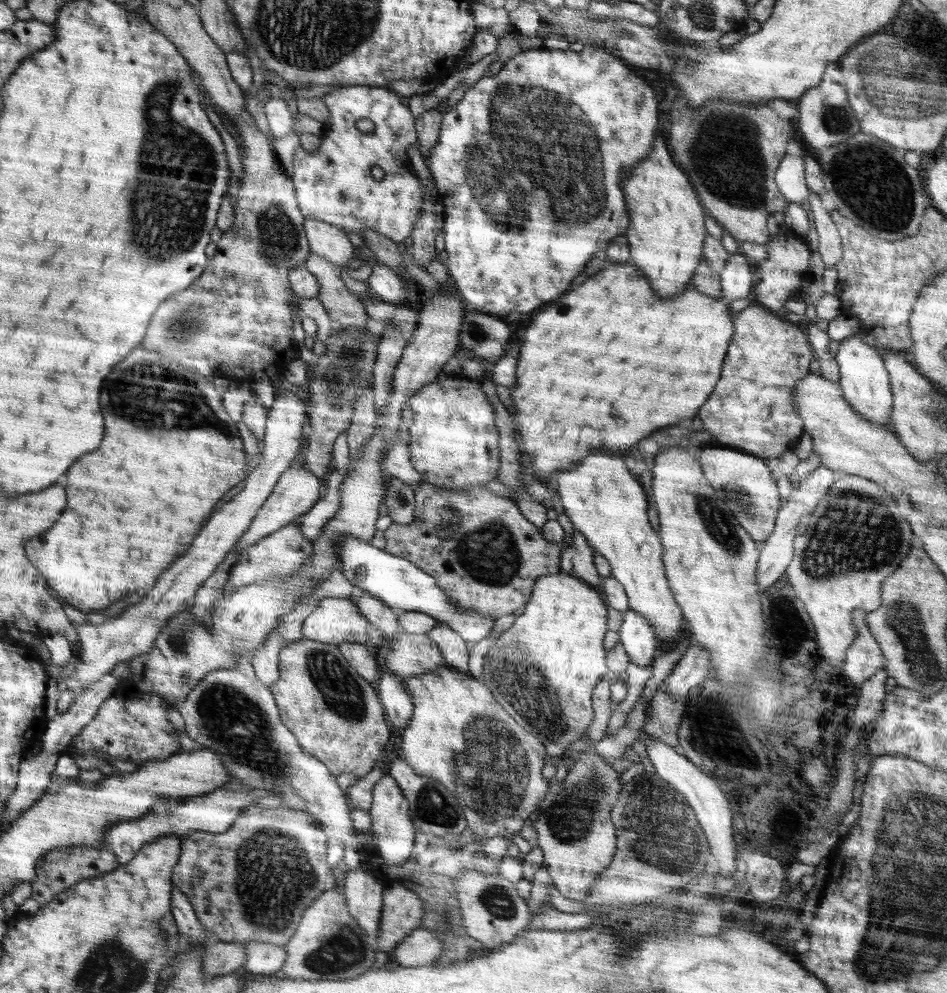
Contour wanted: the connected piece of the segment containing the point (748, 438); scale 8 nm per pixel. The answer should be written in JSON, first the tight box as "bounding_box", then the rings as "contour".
{"bounding_box":[698,303,815,460],"contour":[[[753,303],[737,313],[734,316],[733,324],[734,335],[732,335],[732,341],[730,341],[728,352],[721,368],[720,380],[718,380],[716,383],[714,392],[710,394],[710,398],[706,400],[706,404],[704,404],[704,406],[698,410],[698,412],[700,412],[700,414],[698,414],[698,418],[700,418],[700,420],[702,420],[702,424],[704,424],[703,430],[707,430],[717,441],[720,440],[722,444],[719,445],[721,446],[728,446],[740,451],[744,451],[745,453],[752,454],[764,460],[781,457],[786,451],[791,450],[797,444],[798,440],[803,434],[800,417],[797,415],[797,412],[795,412],[796,405],[794,405],[793,388],[803,376],[806,376],[806,374],[811,372],[810,360],[815,358],[812,347],[810,346],[810,343],[808,343],[807,336],[804,335],[804,332],[802,332],[800,328],[790,323],[784,317],[772,313],[757,303]]]}

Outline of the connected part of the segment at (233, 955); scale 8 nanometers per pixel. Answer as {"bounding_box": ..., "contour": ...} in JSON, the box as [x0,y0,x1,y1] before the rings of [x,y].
{"bounding_box":[203,941,246,977],"contour":[[[220,941],[203,950],[203,975],[217,977],[244,967],[246,949],[243,943]]]}

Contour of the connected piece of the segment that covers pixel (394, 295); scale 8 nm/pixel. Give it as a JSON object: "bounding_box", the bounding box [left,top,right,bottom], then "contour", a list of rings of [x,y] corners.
{"bounding_box":[367,264,406,305],"contour":[[[374,264],[367,282],[374,295],[382,301],[392,305],[398,305],[404,301],[406,283],[402,282],[400,276],[394,274],[386,265]]]}

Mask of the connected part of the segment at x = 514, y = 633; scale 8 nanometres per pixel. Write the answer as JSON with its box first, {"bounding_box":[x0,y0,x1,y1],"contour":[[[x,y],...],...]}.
{"bounding_box":[480,572,609,757],"contour":[[[560,572],[536,579],[524,607],[523,614],[516,617],[510,628],[499,631],[500,637],[484,660],[480,680],[526,732],[538,737],[546,756],[557,757],[564,755],[572,742],[586,735],[595,715],[591,699],[594,687],[604,676],[609,676],[603,645],[608,624],[606,603],[602,601],[602,593],[590,583]]]}

